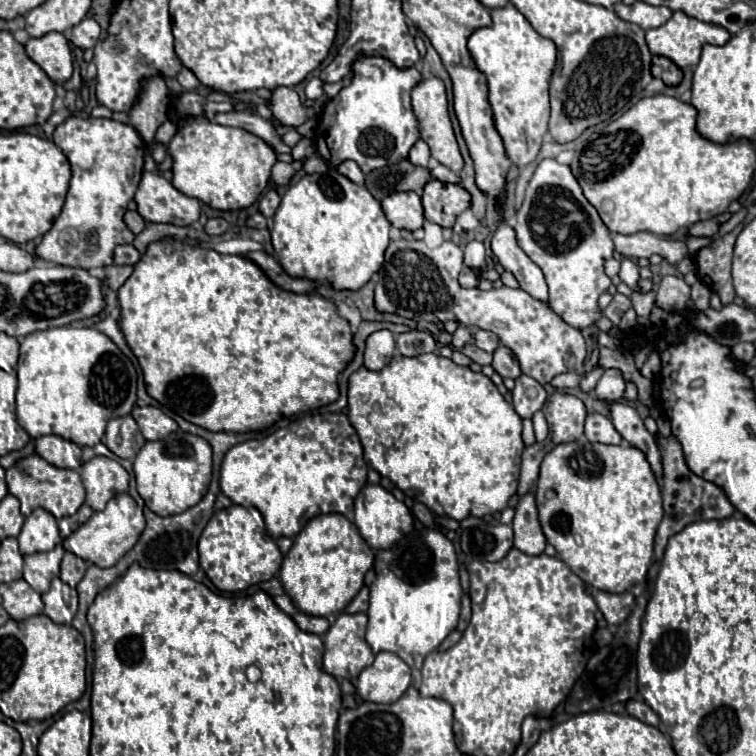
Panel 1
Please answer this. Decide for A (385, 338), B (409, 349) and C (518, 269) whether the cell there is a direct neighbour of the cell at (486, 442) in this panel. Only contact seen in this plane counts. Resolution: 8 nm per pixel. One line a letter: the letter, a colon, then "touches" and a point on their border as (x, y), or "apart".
A: touches (382, 367)
B: touches (416, 355)
C: apart

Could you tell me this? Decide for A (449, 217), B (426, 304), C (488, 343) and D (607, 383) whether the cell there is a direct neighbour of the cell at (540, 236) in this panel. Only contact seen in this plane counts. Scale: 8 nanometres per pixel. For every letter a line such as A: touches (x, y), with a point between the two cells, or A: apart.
A: apart
B: touches (562, 318)
C: apart
D: apart

